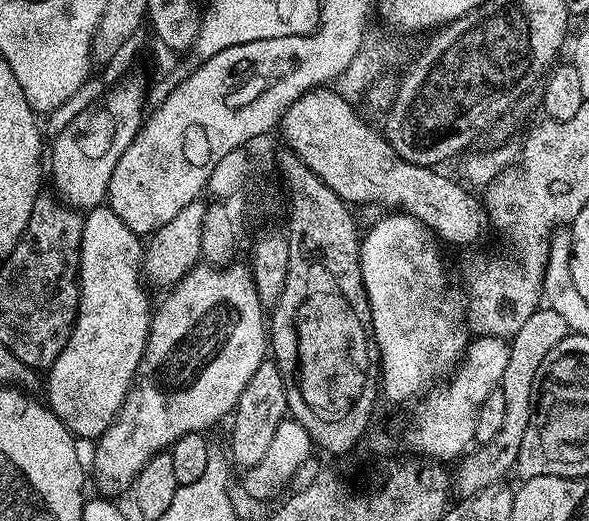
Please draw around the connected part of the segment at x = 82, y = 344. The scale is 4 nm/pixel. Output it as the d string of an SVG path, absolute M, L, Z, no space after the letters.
M110 205L85 211L78 265L78 315L72 336L68 336L68 344L64 344L64 352L56 356L44 378L45 401L75 438L98 439L118 419L120 408L134 385L138 365L146 351L152 317L152 305L146 295L142 273L143 253L143 239L134 234L116 212L112 212Z

